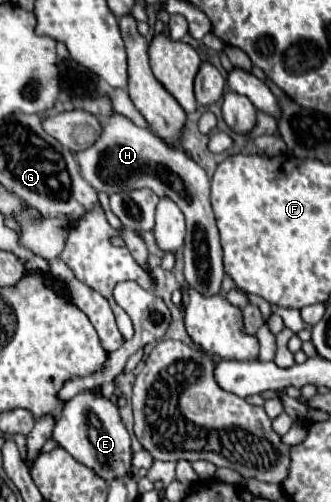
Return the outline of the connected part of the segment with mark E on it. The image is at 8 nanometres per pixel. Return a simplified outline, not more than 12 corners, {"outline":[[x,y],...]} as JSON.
{"outline":[[100,390],[62,408],[54,436],[104,480],[132,470],[130,434]]}

